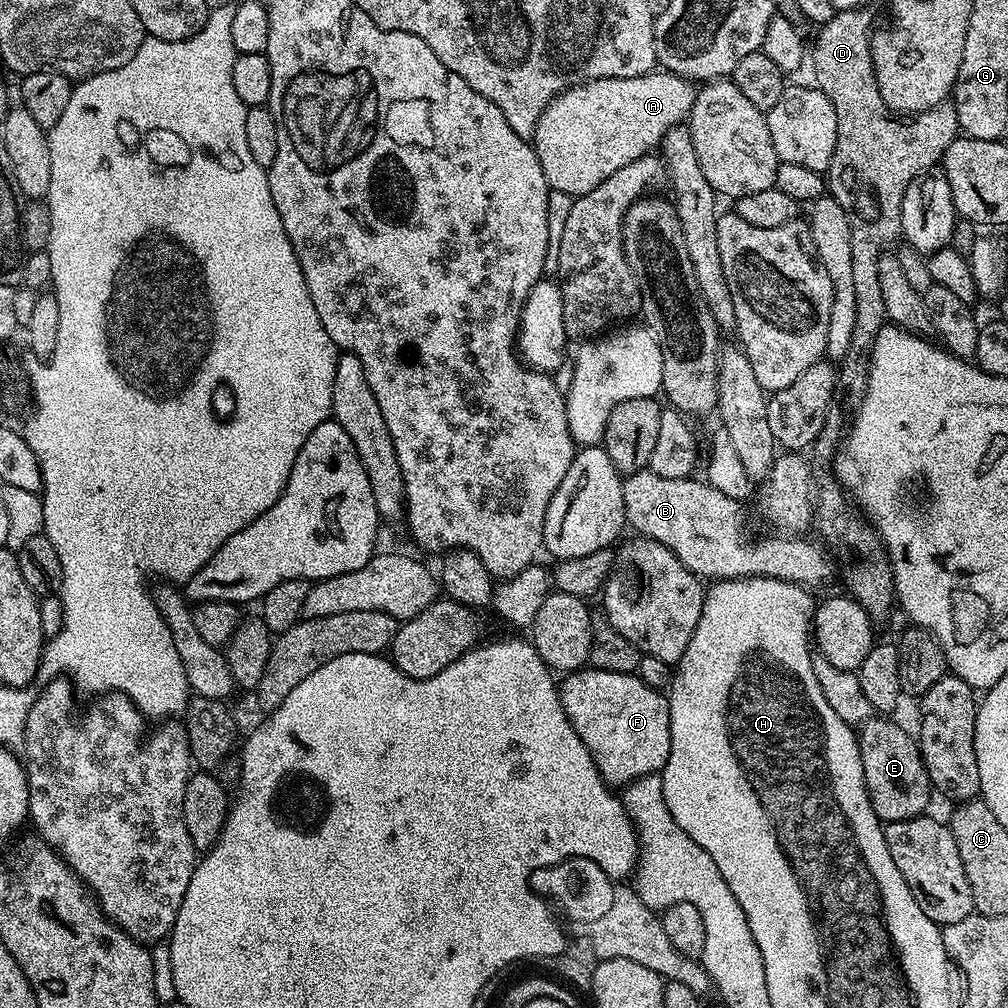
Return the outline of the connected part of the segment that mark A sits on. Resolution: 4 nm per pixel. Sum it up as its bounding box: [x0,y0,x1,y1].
[530,70,696,198]

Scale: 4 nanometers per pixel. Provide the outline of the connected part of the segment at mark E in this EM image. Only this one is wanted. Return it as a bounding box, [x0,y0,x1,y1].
[858,718,934,822]

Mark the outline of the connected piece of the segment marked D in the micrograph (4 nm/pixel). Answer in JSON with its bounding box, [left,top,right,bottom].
[810,6,961,462]

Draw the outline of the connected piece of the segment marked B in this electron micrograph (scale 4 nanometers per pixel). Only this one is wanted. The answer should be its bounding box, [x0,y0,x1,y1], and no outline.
[624,470,834,590]

